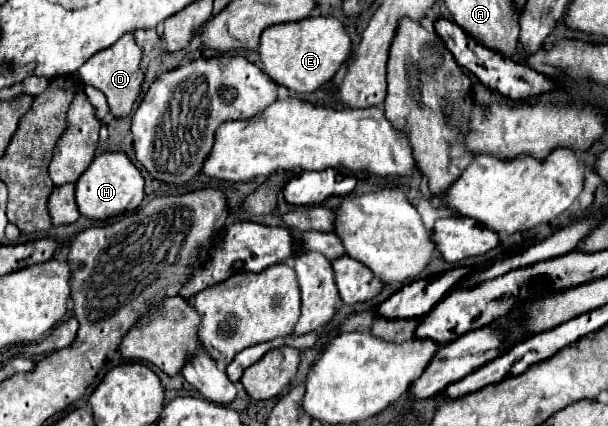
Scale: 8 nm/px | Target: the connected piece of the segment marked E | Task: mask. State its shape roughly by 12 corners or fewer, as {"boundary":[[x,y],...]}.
{"boundary":[[337,18],[265,28],[263,70],[311,94],[349,58]]}

